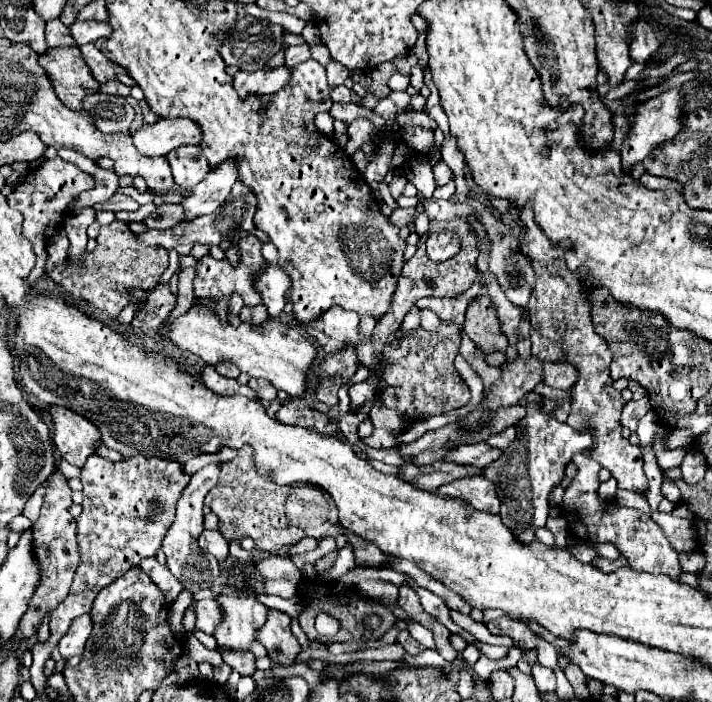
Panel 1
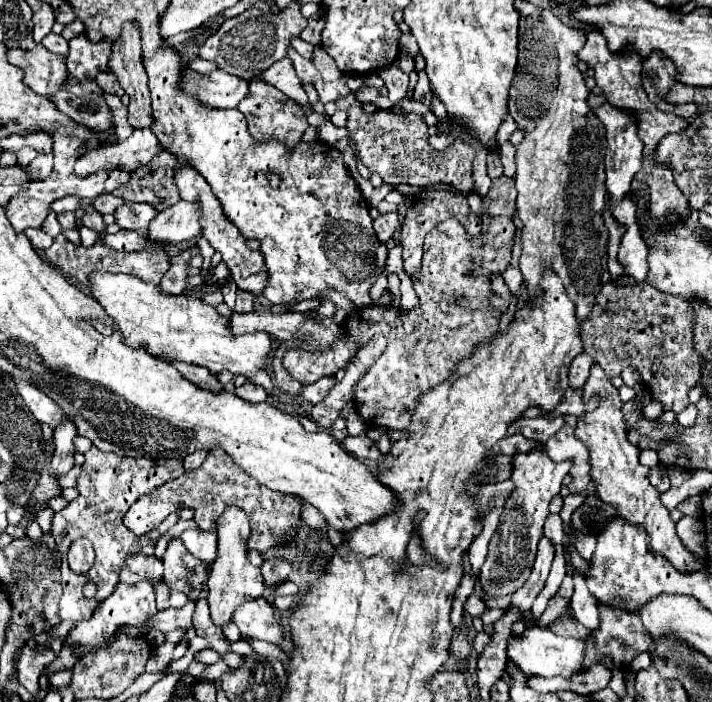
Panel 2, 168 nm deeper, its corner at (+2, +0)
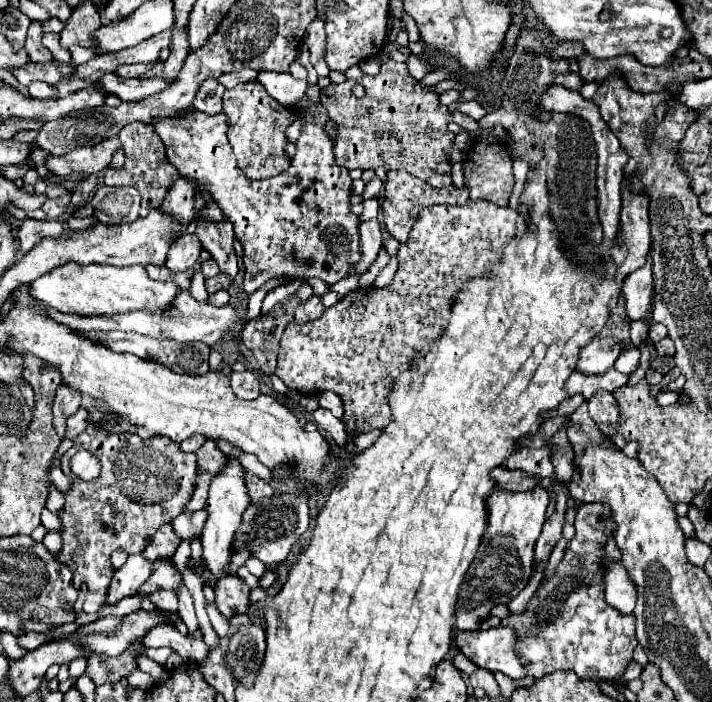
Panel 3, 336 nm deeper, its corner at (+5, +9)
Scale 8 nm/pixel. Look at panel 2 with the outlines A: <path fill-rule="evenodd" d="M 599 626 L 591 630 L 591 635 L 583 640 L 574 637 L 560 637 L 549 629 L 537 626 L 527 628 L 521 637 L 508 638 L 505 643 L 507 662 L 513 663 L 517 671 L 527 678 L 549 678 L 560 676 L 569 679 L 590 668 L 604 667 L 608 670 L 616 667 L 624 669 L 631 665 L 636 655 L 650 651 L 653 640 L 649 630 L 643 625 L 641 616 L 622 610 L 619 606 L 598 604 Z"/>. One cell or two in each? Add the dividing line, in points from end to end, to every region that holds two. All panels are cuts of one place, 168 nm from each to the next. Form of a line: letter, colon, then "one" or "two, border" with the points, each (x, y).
A: two, border (584, 641), (583, 660), (580, 663), (581, 670)

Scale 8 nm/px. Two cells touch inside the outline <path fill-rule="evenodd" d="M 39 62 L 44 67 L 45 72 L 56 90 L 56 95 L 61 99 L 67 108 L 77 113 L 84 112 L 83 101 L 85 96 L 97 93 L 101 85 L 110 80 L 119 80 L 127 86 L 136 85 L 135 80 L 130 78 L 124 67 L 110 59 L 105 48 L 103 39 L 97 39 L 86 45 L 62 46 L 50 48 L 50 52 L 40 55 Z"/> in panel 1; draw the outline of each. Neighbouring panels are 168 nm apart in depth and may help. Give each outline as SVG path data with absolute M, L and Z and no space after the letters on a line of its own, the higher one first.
M97 39L86 45L80 45L79 49L83 54L83 60L87 63L93 77L97 78L100 83L106 83L110 80L119 80L127 86L136 85L135 80L130 78L129 73L124 67L110 59L105 48L103 39Z
M75 44L75 46L50 48L50 52L40 55L39 62L44 67L45 72L49 74L53 88L56 90L56 95L61 99L61 102L74 112L83 113L85 96L97 93L102 83L93 77L91 69L83 60L83 54L81 54L79 46Z

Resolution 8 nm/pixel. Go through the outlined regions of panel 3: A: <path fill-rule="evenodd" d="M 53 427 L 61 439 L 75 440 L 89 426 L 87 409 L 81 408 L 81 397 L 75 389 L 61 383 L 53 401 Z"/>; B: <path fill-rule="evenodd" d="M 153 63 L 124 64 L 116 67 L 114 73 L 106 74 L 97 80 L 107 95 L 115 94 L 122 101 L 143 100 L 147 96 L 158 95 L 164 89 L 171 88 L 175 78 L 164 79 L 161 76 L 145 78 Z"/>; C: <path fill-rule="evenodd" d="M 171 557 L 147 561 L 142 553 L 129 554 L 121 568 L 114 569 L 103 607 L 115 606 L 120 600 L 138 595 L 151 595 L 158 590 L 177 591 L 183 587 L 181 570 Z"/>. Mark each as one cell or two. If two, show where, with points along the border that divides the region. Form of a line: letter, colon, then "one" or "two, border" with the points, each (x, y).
A: two, border (80, 408), (65, 421), (65, 437)
B: two, border (112, 73), (124, 77), (144, 77)
C: two, border (151, 561), (150, 575), (139, 588), (138, 593)

